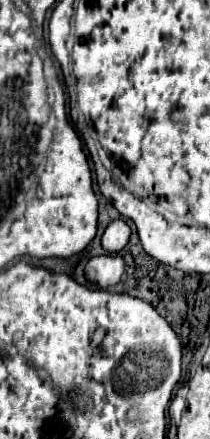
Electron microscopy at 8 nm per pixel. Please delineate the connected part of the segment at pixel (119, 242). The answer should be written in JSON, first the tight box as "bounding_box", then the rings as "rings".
{"bounding_box":[102,220,130,252],"rings":[[[114,220],[108,224],[104,236],[102,236],[102,246],[106,252],[120,252],[130,238],[130,226],[124,220]]]}

